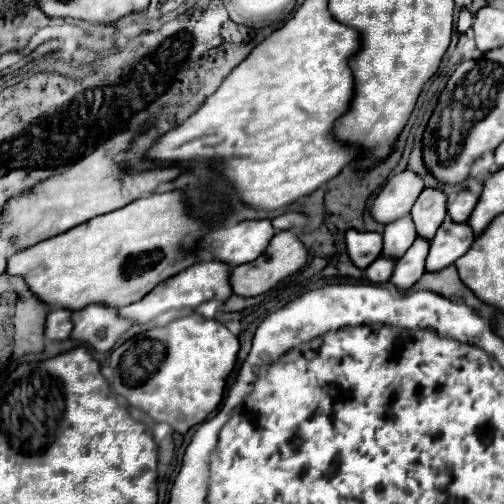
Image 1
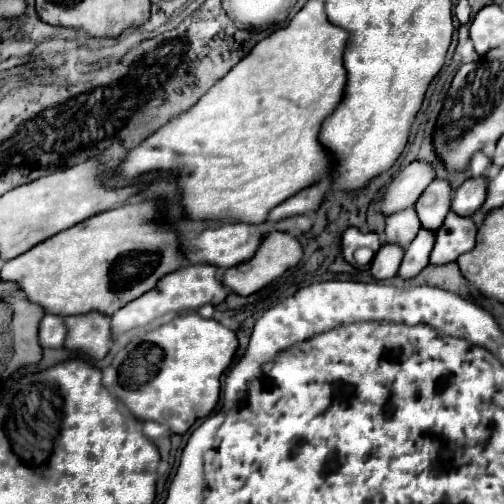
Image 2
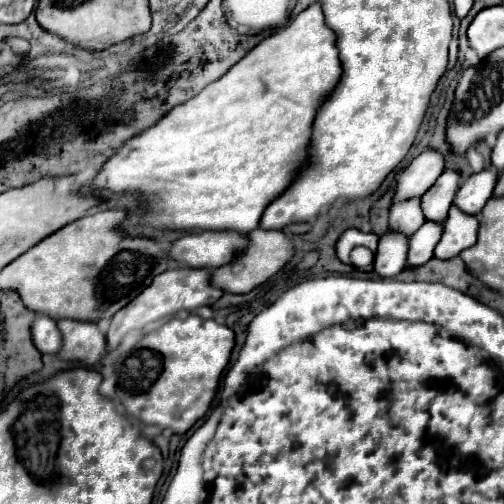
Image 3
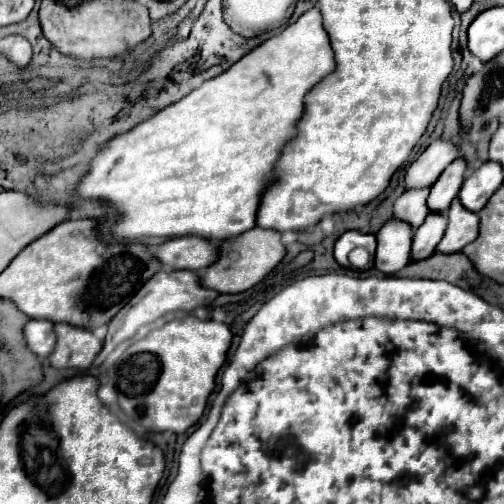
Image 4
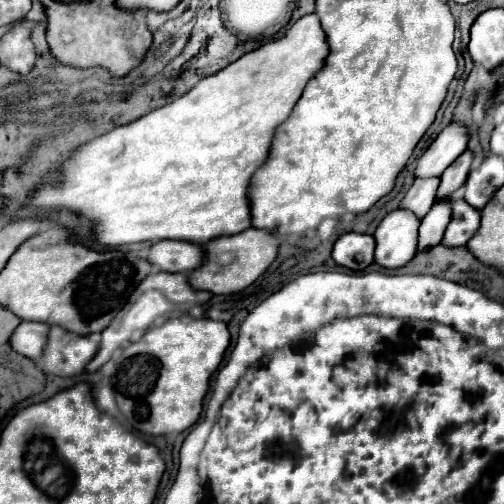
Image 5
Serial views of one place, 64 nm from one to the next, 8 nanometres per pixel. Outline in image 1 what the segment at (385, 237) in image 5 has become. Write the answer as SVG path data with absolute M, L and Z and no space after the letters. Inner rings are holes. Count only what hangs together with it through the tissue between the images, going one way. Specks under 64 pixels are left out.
M378 256L366 270L366 278L370 282L388 282L392 278L396 260L388 260L388 256Z

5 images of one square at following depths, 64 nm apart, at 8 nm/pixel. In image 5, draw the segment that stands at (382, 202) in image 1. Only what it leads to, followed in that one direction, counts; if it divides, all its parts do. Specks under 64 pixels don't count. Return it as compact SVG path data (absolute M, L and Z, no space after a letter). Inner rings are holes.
M450 122L418 160L416 176L440 176L466 148L470 130L464 122Z

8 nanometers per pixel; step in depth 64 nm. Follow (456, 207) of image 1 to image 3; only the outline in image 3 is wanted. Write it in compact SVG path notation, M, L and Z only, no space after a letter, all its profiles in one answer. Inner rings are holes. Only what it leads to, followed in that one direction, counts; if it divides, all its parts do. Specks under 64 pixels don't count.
M490 168L468 176L458 188L454 204L466 214L478 214L484 208L484 204L492 198L496 180L498 180L498 172Z

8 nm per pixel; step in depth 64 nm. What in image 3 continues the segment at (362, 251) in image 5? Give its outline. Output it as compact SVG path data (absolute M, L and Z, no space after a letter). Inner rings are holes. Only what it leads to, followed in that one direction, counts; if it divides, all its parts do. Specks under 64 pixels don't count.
M350 228L346 230L338 242L336 242L336 256L340 262L344 264L350 264L348 256L350 256L350 250L356 248L356 246L366 246L370 248L372 252L376 252L376 246L378 246L378 236L376 234L366 234L366 232L360 232L356 228Z

